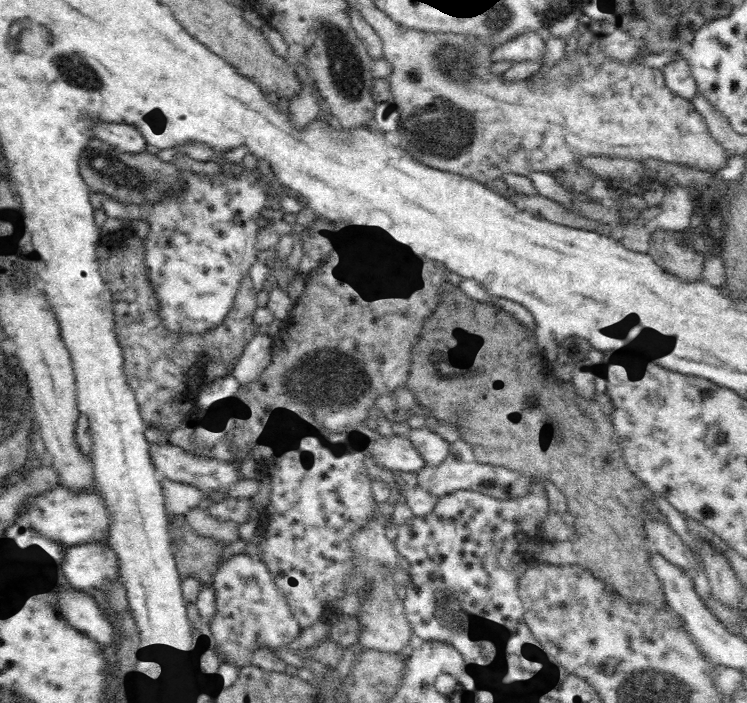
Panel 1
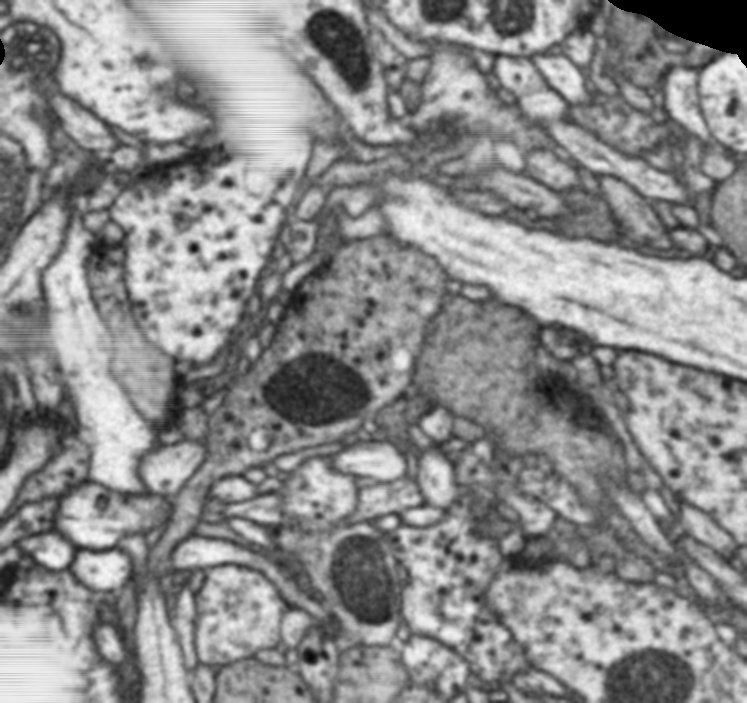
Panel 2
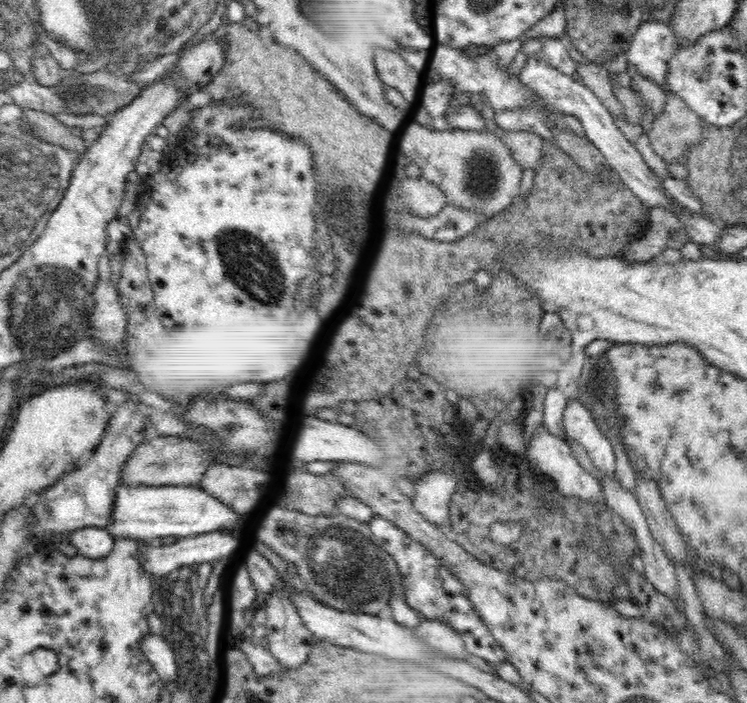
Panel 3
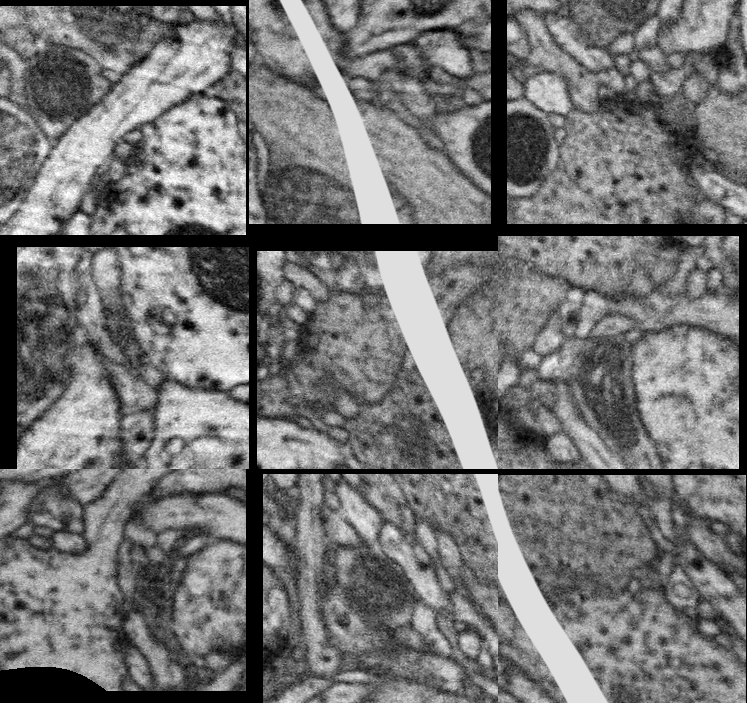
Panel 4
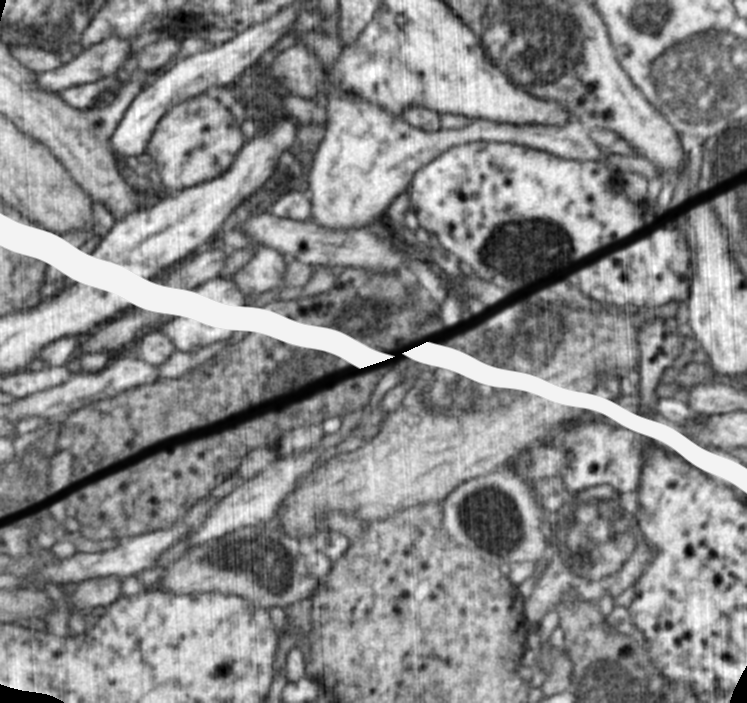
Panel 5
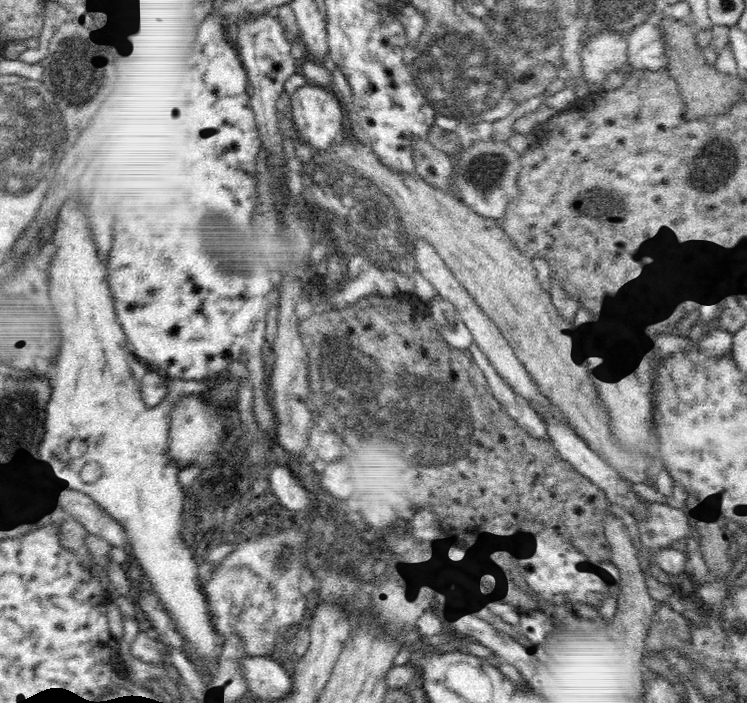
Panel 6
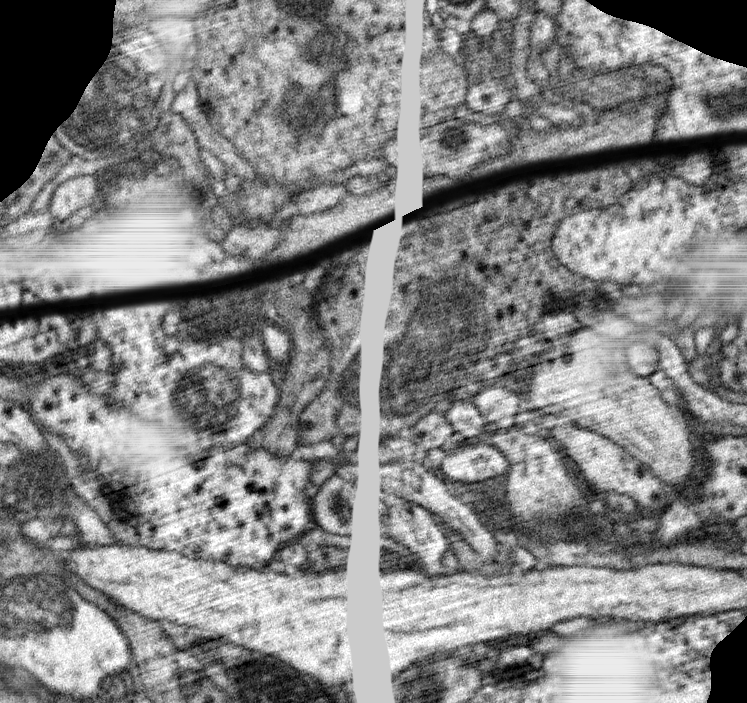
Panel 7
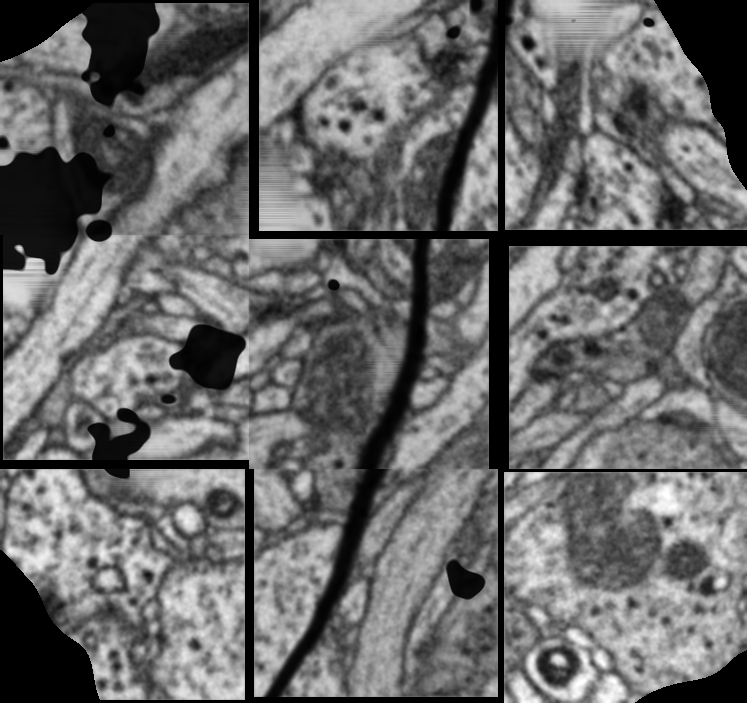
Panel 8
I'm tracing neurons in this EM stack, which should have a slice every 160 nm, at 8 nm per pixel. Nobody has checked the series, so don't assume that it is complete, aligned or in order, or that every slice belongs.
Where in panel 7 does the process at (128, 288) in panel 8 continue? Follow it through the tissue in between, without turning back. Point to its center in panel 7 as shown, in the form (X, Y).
(411, 481)

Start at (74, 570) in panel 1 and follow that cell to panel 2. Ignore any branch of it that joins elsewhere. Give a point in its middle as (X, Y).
(105, 571)

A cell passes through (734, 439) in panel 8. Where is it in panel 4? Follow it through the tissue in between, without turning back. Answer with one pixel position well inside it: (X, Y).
(710, 3)

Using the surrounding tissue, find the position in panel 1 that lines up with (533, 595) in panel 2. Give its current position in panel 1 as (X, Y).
(539, 595)

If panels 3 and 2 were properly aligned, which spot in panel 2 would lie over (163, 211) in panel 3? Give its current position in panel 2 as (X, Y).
(142, 215)

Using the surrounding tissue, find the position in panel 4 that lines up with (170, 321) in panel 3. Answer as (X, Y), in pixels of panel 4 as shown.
(150, 337)

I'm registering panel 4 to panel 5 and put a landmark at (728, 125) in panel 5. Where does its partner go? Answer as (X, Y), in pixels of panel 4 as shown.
(34, 114)

